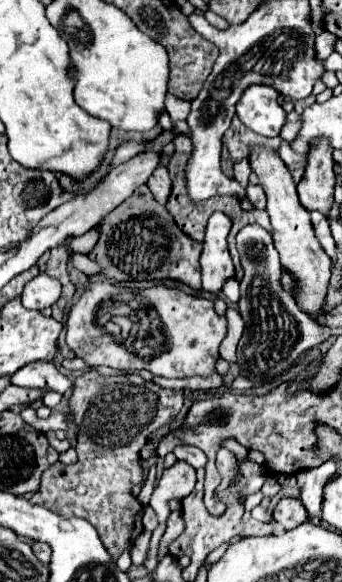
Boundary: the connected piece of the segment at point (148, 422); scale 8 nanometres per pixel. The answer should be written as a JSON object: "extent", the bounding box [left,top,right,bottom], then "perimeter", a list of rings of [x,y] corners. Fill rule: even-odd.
{"extent":[30,372,182,562],"perimeter":[[[84,372],[76,378],[72,396],[70,396],[70,414],[74,416],[74,424],[78,426],[78,462],[62,464],[56,462],[54,466],[46,468],[41,476],[40,490],[30,498],[32,504],[42,504],[44,508],[52,510],[58,516],[70,518],[78,516],[88,520],[100,534],[100,540],[112,560],[116,562],[122,552],[130,552],[134,548],[134,540],[142,534],[142,510],[144,506],[132,494],[132,486],[144,480],[144,468],[140,464],[140,450],[148,442],[148,436],[162,426],[170,424],[180,408],[182,408],[182,390],[168,390],[160,388],[152,382],[146,382],[138,376],[138,372],[120,374],[120,376],[100,376],[92,372]]]}

